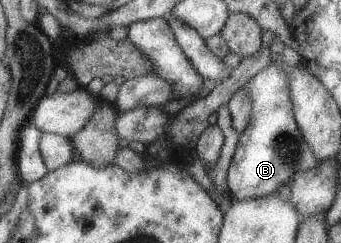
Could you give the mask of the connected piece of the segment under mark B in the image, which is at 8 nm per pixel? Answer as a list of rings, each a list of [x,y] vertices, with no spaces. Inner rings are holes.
[[[271,63],[253,76],[245,90],[253,102],[251,120],[240,133],[239,142],[227,172],[227,190],[237,202],[263,198],[279,192],[281,186],[290,186],[296,172],[305,172],[319,164],[315,152],[305,142],[294,117],[289,76],[279,64]]]

